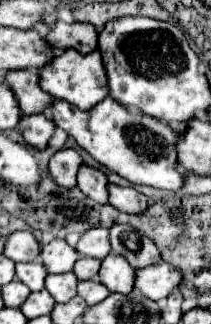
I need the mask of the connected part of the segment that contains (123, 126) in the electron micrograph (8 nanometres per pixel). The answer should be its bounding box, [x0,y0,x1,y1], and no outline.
[48,96,182,190]

